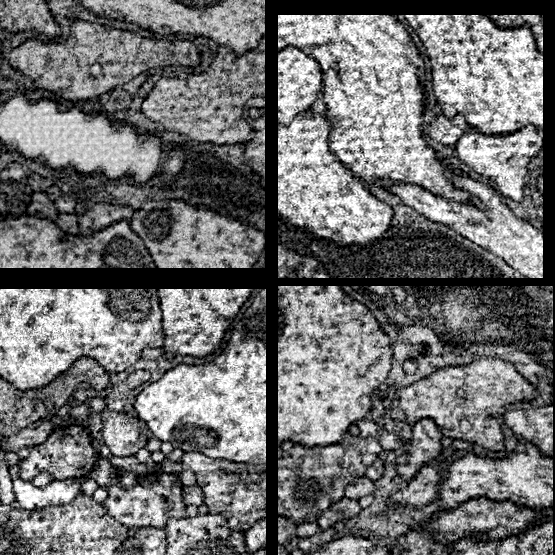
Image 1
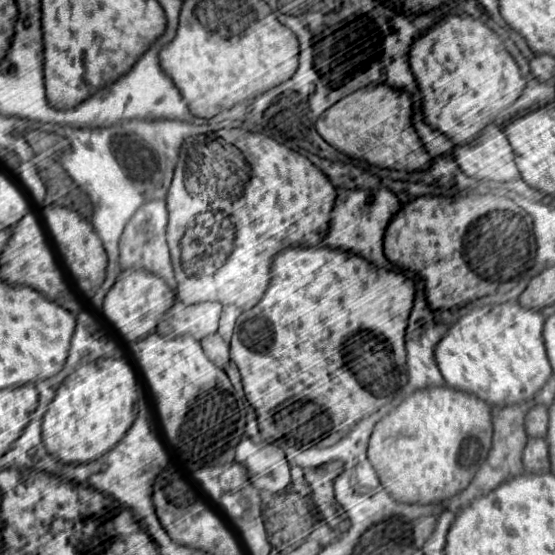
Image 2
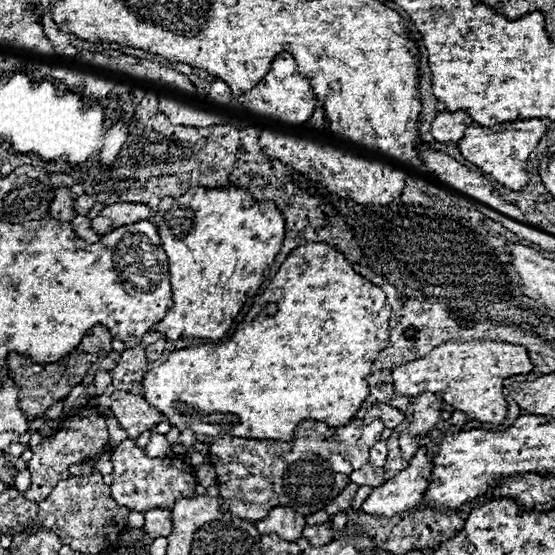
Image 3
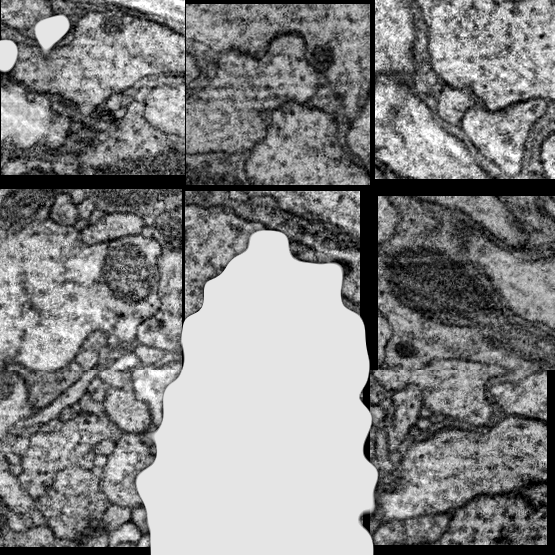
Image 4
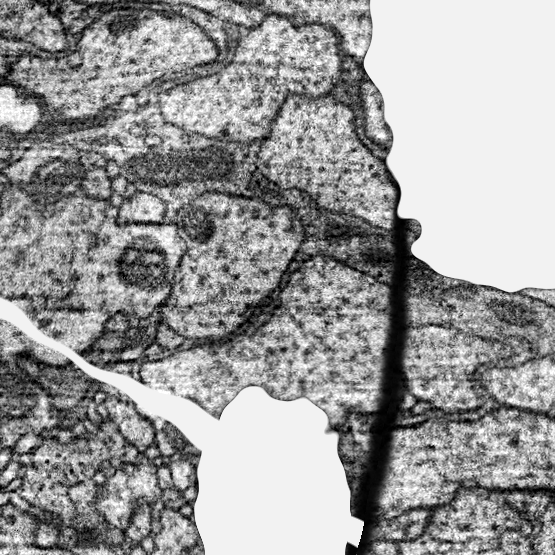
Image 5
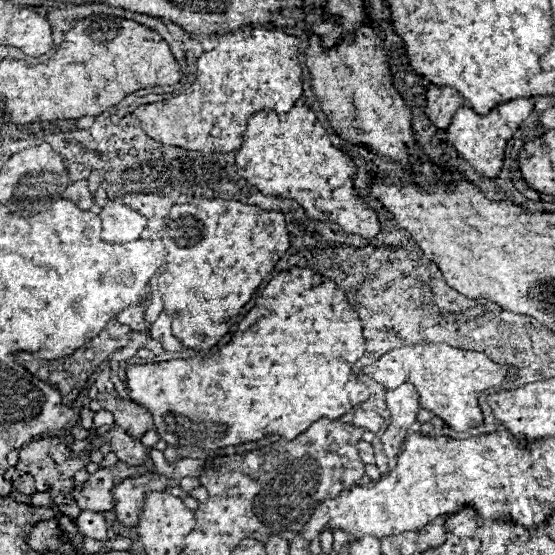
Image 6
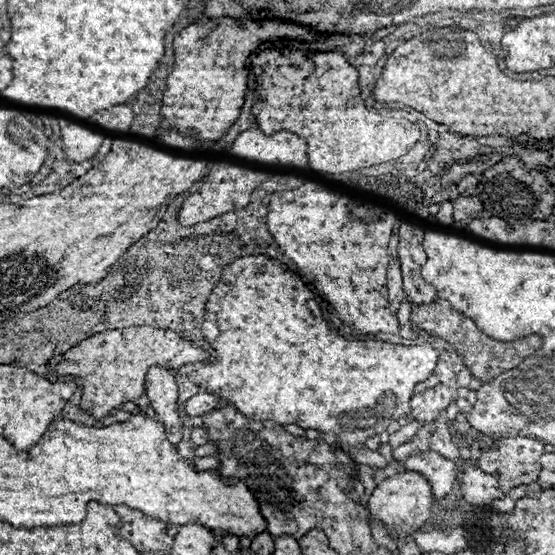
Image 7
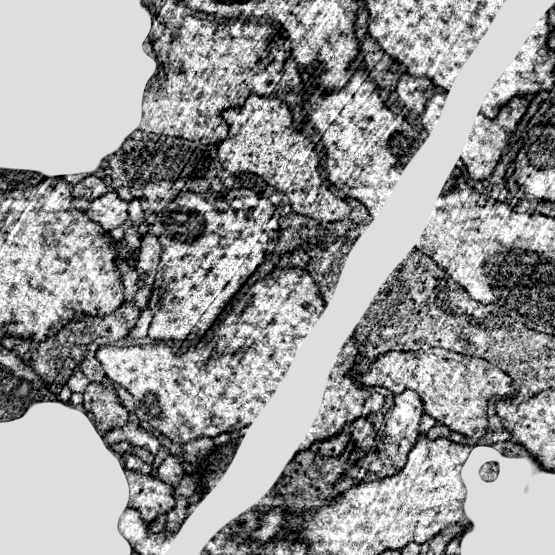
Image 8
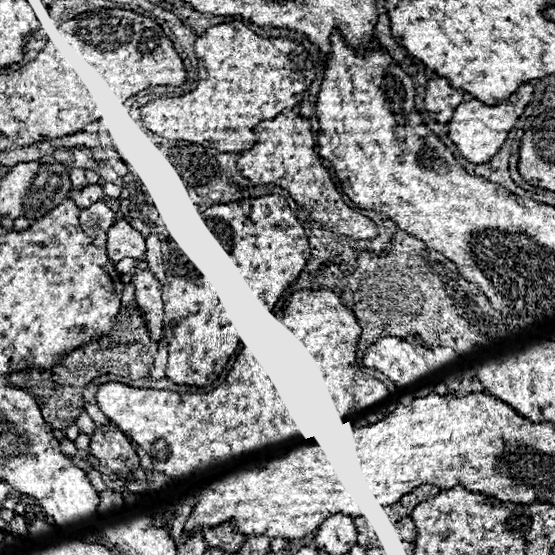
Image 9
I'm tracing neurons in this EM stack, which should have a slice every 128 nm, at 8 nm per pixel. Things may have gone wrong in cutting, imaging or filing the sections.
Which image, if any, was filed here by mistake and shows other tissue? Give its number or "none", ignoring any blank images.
2

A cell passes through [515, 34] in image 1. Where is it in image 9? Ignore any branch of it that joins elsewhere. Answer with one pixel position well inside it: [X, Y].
[476, 12]

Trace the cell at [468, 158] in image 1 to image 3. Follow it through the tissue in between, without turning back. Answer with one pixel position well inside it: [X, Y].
[503, 150]

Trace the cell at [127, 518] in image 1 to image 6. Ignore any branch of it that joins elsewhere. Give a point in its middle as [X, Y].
[96, 494]

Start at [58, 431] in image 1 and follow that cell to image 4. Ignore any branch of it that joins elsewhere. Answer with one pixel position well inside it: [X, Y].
[48, 454]

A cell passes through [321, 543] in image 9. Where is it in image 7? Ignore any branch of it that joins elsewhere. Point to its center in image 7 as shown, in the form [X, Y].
[191, 546]

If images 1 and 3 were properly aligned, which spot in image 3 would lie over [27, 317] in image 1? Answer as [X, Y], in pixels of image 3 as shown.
[42, 297]

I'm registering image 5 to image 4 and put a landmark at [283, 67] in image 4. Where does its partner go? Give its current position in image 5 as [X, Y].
[312, 53]

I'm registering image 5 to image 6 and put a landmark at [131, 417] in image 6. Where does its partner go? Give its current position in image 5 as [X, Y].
[133, 426]

